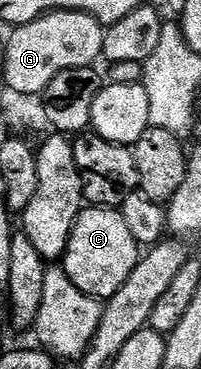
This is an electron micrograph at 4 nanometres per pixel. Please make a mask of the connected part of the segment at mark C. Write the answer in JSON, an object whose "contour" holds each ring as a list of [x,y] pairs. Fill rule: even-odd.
{"contour":[[[89,205],[82,210],[81,216],[75,221],[71,241],[63,256],[63,268],[65,275],[77,289],[89,294],[92,298],[107,301],[115,293],[119,293],[119,289],[123,289],[123,285],[127,285],[127,277],[131,277],[137,260],[141,258],[142,254],[142,248],[135,241],[135,236],[131,233],[131,228],[127,226],[127,221],[121,215],[120,210]]]}

